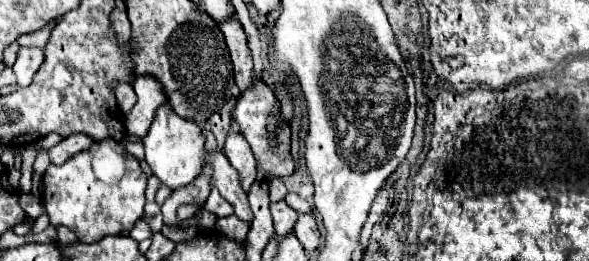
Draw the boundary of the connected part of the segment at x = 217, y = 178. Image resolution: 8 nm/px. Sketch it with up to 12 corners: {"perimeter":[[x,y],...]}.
{"perimeter":[[206,151],[210,185],[230,201],[234,215],[252,221],[236,169],[222,151]]}

